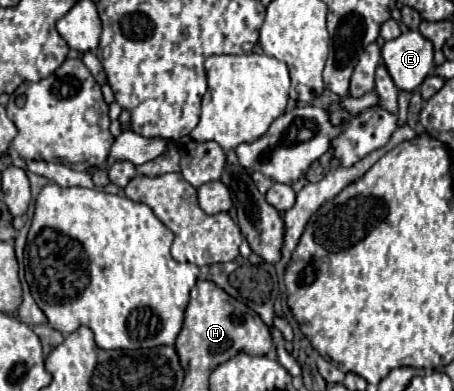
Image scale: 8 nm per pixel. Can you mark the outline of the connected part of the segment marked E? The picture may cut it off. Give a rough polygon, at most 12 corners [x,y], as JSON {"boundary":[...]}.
{"boundary":[[419,31],[383,45],[383,63],[401,91],[431,73],[433,45]]}

